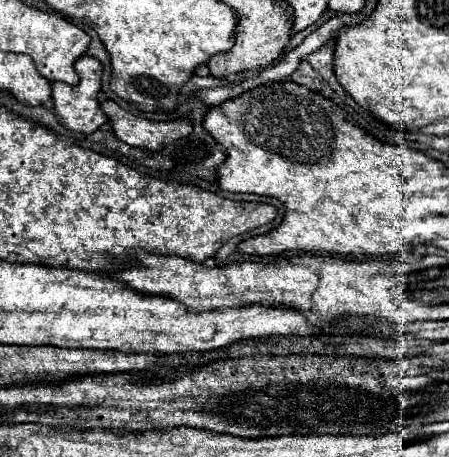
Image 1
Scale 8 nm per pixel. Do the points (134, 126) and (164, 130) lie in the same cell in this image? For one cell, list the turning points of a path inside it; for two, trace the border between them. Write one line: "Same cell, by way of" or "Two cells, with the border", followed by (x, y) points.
Same cell, by way of (150, 127)

